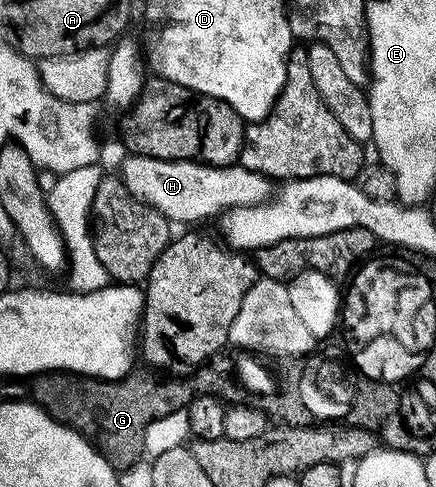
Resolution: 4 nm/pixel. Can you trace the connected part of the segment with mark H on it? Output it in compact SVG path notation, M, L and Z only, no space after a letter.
M152 156L126 157L121 179L141 202L155 208L169 222L191 226L194 220L230 212L232 208L248 208L263 204L273 195L272 181L253 170L238 166L215 168L211 164L197 164L194 160L158 160Z

